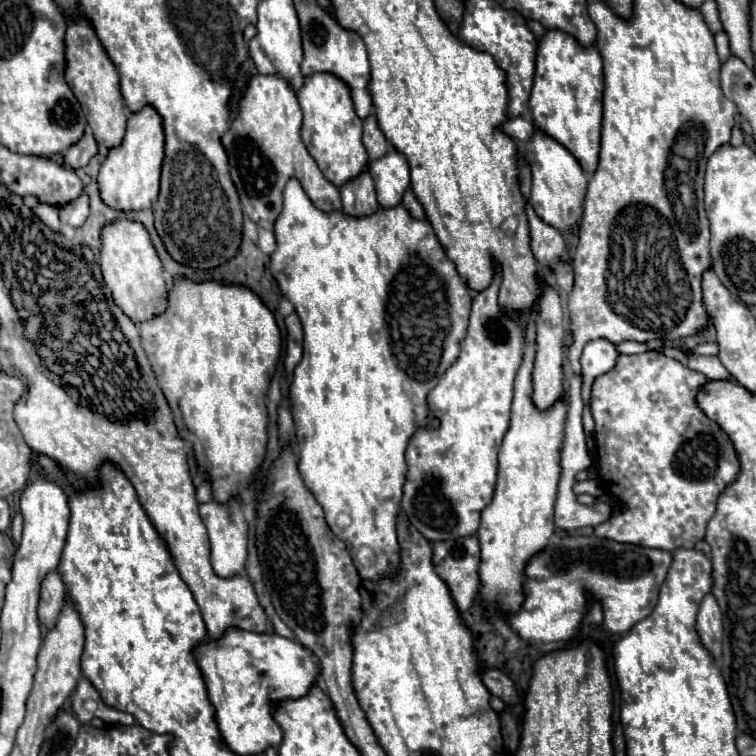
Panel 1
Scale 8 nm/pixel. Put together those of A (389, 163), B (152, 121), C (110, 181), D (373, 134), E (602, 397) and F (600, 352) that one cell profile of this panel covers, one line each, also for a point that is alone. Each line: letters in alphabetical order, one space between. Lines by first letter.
A
B C
D
E
F

